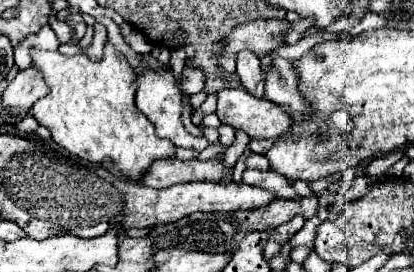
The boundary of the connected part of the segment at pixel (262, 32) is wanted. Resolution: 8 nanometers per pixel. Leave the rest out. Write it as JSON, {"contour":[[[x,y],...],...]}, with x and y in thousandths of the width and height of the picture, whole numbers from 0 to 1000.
{"contour":[[[611,74],[601,88],[577,88],[568,96],[568,110],[548,132],[543,147],[543,199],[529,213],[529,243],[543,272],[563,272],[568,265],[568,228],[572,228],[572,199],[582,184],[601,184],[611,199],[621,199],[626,213],[635,213],[640,199],[659,199],[664,176],[688,169],[688,118],[703,103],[703,88],[693,74]]]}

